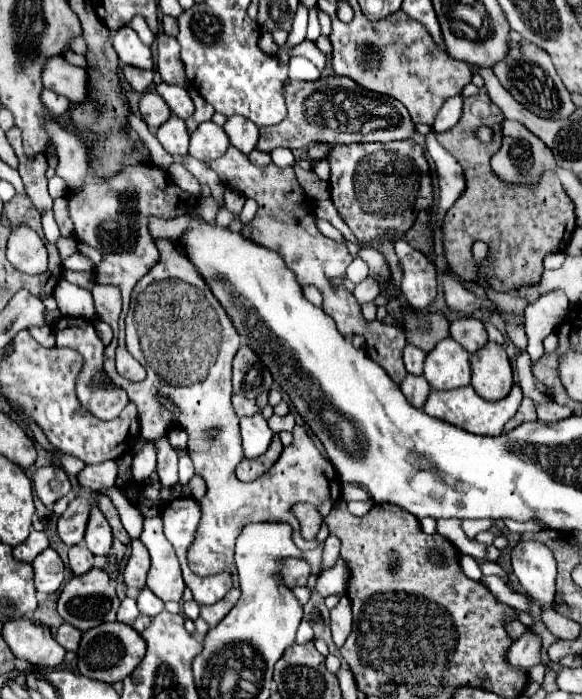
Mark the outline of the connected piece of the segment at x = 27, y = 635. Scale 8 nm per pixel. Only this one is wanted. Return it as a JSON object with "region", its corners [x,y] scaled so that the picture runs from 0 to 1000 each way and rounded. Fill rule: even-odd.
{"region":[[[33,884],[5,896],[5,913],[29,941],[67,956],[98,956],[112,944],[112,927],[74,893]]]}

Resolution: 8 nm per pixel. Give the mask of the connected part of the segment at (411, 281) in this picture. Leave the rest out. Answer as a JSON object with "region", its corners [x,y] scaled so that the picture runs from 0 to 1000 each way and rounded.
{"region":[[[696,343],[679,349],[682,366],[692,378],[689,415],[699,432],[713,443],[730,443],[751,423],[751,389],[747,381]]]}

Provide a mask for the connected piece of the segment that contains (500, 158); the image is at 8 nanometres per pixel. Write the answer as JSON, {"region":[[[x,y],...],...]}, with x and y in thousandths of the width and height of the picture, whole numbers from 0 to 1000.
{"region":[[[868,172],[864,175],[864,209],[844,226],[844,240],[857,252],[857,258],[864,258],[871,263],[919,266],[919,263],[926,263],[926,258],[936,246],[954,246],[957,235],[954,235],[947,215],[916,189],[909,189],[899,177],[885,175],[885,172]]]}

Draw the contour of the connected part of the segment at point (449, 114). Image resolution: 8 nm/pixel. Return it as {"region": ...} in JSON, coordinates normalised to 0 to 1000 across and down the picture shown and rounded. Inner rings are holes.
{"region":[[[785,137],[785,140],[771,140],[761,155],[754,157],[751,169],[747,169],[747,177],[744,177],[744,186],[747,189],[761,189],[761,186],[771,186],[792,166],[792,149],[796,143]]]}

